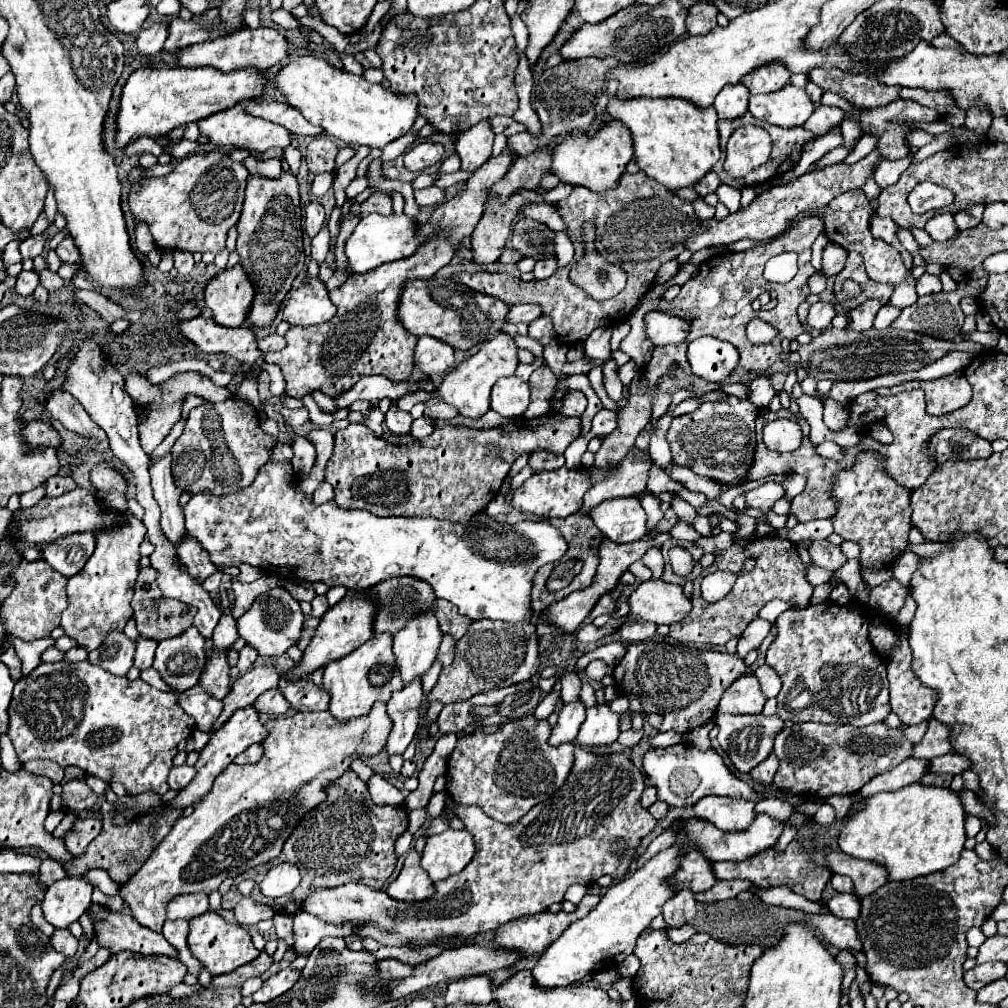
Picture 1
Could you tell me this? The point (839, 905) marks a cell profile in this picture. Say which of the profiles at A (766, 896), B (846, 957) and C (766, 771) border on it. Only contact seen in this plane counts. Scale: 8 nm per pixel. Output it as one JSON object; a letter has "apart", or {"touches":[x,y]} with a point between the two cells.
{"A":{"touches":[828,907]},"B":"apart","C":"apart"}

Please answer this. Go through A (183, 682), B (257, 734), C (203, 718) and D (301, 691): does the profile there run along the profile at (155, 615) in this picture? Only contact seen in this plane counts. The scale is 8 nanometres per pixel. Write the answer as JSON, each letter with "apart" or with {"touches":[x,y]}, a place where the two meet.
{"A":{"touches":[177,635]},"B":"apart","C":"apart","D":"apart"}

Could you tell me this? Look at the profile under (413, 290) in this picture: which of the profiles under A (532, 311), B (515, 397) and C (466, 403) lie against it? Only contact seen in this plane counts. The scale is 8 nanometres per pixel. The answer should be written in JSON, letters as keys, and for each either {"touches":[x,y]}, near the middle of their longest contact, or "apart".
{"A":{"touches":[506,315]},"B":"apart","C":{"touches":[492,338]}}

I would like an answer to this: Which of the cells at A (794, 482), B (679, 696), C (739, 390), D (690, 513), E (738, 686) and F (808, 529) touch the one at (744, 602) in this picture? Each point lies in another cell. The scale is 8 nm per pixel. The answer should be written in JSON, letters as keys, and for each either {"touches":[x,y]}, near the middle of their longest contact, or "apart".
{"A":"apart","B":{"touches":[682,644]},"C":"apart","D":"apart","E":"apart","F":{"touches":[786,539]}}

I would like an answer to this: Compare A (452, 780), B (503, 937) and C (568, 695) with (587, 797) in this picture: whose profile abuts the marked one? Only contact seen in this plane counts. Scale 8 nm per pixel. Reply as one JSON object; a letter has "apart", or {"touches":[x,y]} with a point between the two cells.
{"A":{"touches":[527,811]},"B":{"touches":[520,916]},"C":"apart"}

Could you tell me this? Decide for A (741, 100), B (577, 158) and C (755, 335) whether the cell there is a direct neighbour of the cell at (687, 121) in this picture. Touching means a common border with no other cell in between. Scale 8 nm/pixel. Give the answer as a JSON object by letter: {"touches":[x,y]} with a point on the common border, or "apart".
{"A":{"touches":[715,112]},"B":{"touches":[629,130]},"C":"apart"}

